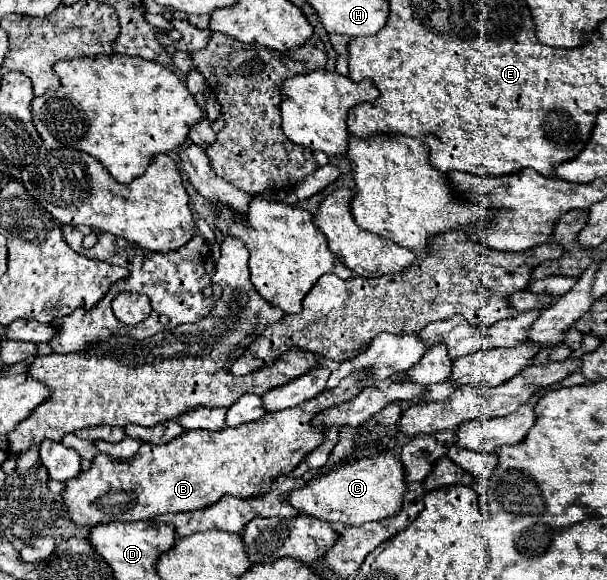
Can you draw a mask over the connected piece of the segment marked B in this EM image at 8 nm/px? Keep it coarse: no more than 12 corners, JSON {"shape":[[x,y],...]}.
{"shape":[[336,400],[96,454],[64,484],[92,528],[264,496],[324,440]]}

